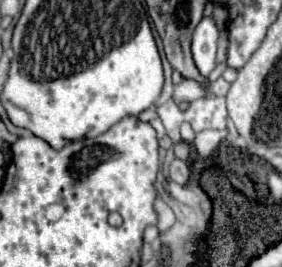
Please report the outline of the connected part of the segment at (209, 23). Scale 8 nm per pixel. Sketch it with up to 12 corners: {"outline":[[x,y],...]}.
{"outline":[[202,18],[192,56],[202,76],[216,68],[218,28]]}

